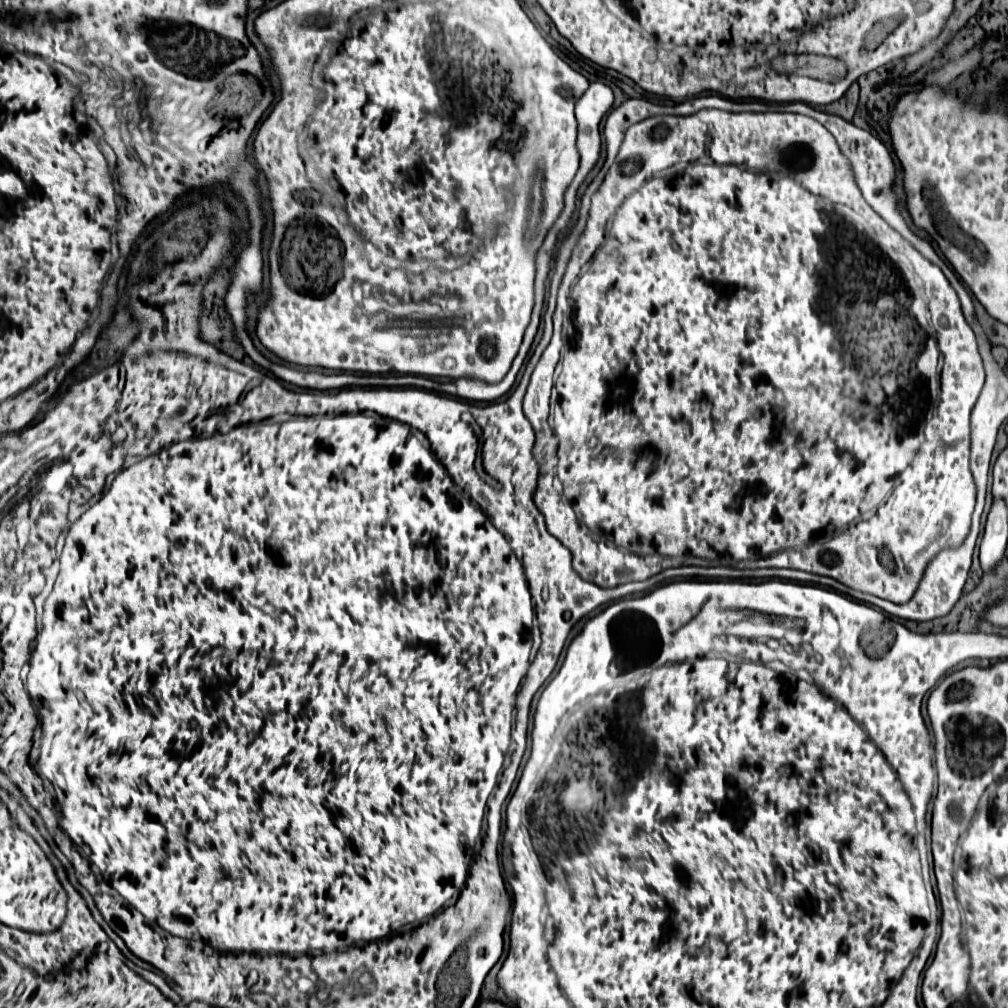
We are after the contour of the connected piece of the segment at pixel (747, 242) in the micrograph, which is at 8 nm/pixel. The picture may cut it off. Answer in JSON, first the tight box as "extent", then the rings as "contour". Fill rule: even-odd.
{"extent":[524,109,984,603],"contour":[[[704,109],[704,111],[698,111],[694,115],[686,115],[686,117],[672,117],[672,115],[650,117],[646,121],[636,123],[634,127],[630,127],[626,131],[624,141],[622,141],[620,151],[618,151],[618,157],[614,159],[614,164],[609,169],[608,175],[605,176],[600,188],[591,198],[591,207],[584,233],[582,233],[580,241],[576,243],[576,247],[572,251],[572,256],[558,290],[557,305],[553,314],[551,341],[536,365],[534,373],[532,373],[532,379],[530,379],[526,397],[524,397],[524,415],[532,423],[534,433],[536,433],[536,443],[534,443],[532,453],[534,453],[534,459],[538,463],[538,467],[540,467],[538,487],[534,491],[534,503],[538,507],[538,511],[546,519],[548,533],[554,535],[564,547],[568,547],[572,551],[572,557],[574,557],[572,567],[580,573],[582,579],[592,581],[592,583],[596,583],[600,587],[614,587],[614,585],[620,585],[620,583],[642,581],[642,579],[646,579],[646,575],[655,575],[672,567],[684,565],[701,567],[732,565],[732,567],[742,567],[740,563],[744,561],[744,567],[790,567],[790,569],[800,569],[800,571],[808,571],[808,573],[826,575],[826,577],[832,577],[832,579],[836,579],[836,581],[840,581],[840,583],[844,583],[844,585],[848,585],[848,587],[852,587],[856,591],[870,593],[870,595],[876,595],[880,599],[888,599],[892,603],[906,603],[906,601],[910,601],[910,597],[914,597],[914,593],[918,589],[918,581],[922,579],[922,571],[926,571],[926,565],[942,549],[956,549],[968,537],[972,513],[976,503],[976,485],[974,485],[974,477],[970,473],[970,411],[972,411],[972,407],[974,407],[974,403],[976,403],[976,399],[980,395],[982,385],[984,385],[982,357],[980,357],[978,347],[976,347],[974,331],[970,329],[970,325],[966,323],[966,319],[964,319],[964,315],[960,311],[958,295],[948,285],[948,279],[938,269],[938,265],[924,259],[904,237],[900,237],[894,229],[890,229],[886,225],[886,221],[882,221],[882,217],[878,213],[874,213],[874,209],[864,201],[864,197],[862,197],[862,193],[860,193],[860,189],[858,189],[858,185],[854,181],[854,171],[850,169],[850,161],[846,161],[846,157],[842,157],[842,151],[838,149],[838,143],[834,141],[834,137],[830,137],[826,127],[822,127],[818,121],[814,121],[814,119],[806,117],[806,115],[774,113],[774,111],[768,111],[768,113],[730,113],[730,111],[722,111],[722,109]],[[704,157],[708,157],[716,165],[714,163],[712,165],[710,163],[706,163],[706,165],[698,163]],[[904,280],[908,292],[910,289],[911,305],[910,299],[904,297],[904,293],[898,291],[898,289],[904,287],[904,283],[902,283]],[[860,281],[888,281],[888,283],[886,283],[886,289],[884,289],[884,283],[878,283],[878,285],[876,283],[866,283],[866,285],[860,287]],[[935,331],[940,353],[944,357],[944,369],[940,374],[940,407],[938,407],[936,419],[932,419],[931,423],[926,424],[924,430],[924,419],[926,419],[926,415],[930,411],[932,399],[930,399],[930,385],[928,385],[926,377],[918,371],[916,361],[918,361],[918,357],[920,357],[920,353],[924,349],[926,337],[928,337],[928,334],[934,334]],[[802,549],[812,549],[810,557],[802,555]]]}

